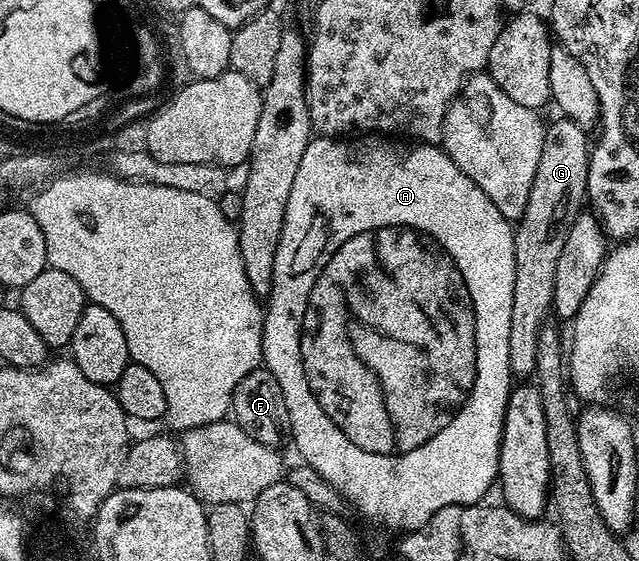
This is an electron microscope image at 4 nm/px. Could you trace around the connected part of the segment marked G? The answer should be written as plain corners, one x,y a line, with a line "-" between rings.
557,117
554,123
550,122
546,126
543,153
539,156
539,169
535,169
535,181
531,181
527,209
523,209
523,217
515,223
515,281
511,293
509,369
512,378
517,381
529,381
536,376
539,333
546,322
545,317
549,317
553,310
559,253
563,250
569,227
587,203
585,190
591,139
585,135
588,135
586,128
564,117

